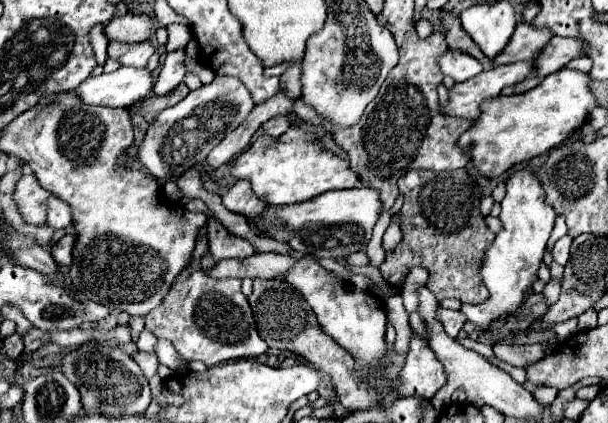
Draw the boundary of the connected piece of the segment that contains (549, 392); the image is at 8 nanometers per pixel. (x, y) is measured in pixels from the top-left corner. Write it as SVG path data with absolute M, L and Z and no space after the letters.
M541 386L541 388L535 388L533 390L533 396L543 404L543 406L549 406L553 400L555 400L555 396L557 396L557 388L551 388L551 386Z

